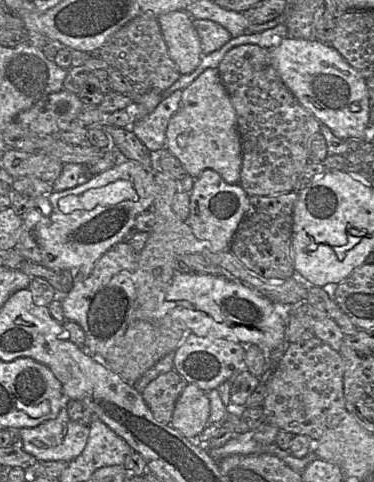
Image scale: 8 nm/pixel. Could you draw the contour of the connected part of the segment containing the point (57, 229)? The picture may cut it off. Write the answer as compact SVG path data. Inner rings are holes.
M120 159L113 167L92 176L88 181L70 189L53 191L48 197L51 213L43 214L36 207L26 212L20 228L16 250L26 259L52 270L70 269L74 282L89 275L96 261L116 243L123 241L127 232L135 228L136 217L152 209L155 199L153 174L137 161Z

